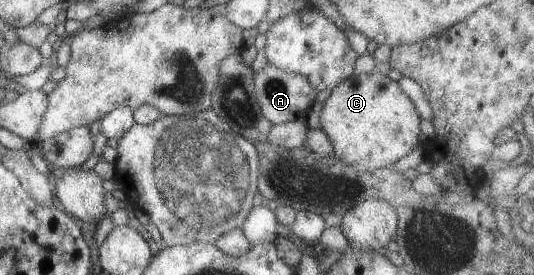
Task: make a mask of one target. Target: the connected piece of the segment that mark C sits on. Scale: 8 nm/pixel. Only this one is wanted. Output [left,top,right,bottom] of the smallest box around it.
[321,71,420,171]

